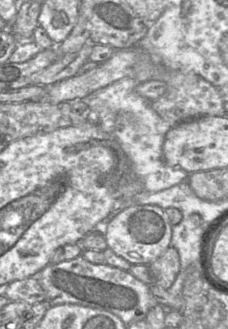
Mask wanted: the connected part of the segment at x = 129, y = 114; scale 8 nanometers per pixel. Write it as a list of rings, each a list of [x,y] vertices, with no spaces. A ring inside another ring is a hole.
[[[124,77],[114,83],[101,88],[90,95],[84,97],[84,103],[90,107],[90,114],[88,120],[90,122],[95,122],[104,132],[112,135],[122,150],[126,154],[130,162],[130,181],[125,181],[123,187],[118,187],[115,191],[116,202],[114,204],[114,209],[111,212],[111,216],[107,220],[99,225],[95,230],[102,231],[104,235],[103,225],[106,224],[112,216],[116,215],[120,211],[134,204],[134,196],[143,191],[147,192],[159,192],[164,189],[168,189],[174,185],[177,185],[183,181],[186,181],[189,173],[179,169],[173,168],[166,164],[163,159],[163,143],[165,140],[166,133],[175,125],[162,119],[152,108],[150,100],[140,96],[136,91],[135,87],[139,84],[136,79],[130,77]]]

